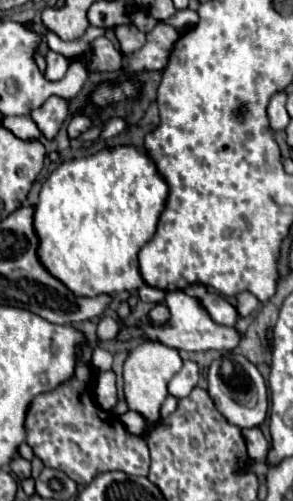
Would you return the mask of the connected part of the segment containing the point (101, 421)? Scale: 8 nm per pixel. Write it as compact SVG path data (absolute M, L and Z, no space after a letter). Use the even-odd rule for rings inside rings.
M80 347L78 355L80 363L76 367L76 377L50 393L38 395L32 401L26 419L28 445L34 449L34 455L40 457L46 467L64 471L78 485L88 485L98 473L114 469L120 469L130 475L146 475L150 467L150 453L146 441L128 433L116 415L102 411L94 403L94 373L88 363L92 349ZM36 409L40 411L40 429L36 421Z

